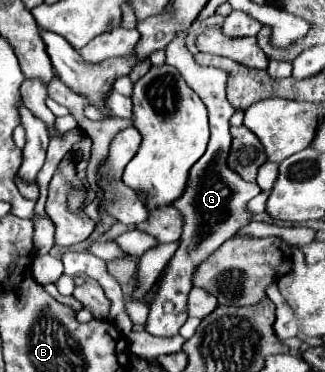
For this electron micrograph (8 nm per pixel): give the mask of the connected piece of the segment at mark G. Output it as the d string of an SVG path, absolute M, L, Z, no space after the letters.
M182 30L174 36L174 40L166 48L166 62L174 66L188 86L200 96L200 100L208 108L208 122L210 122L210 142L204 152L204 156L190 168L188 172L188 182L184 194L172 202L172 206L182 214L184 228L182 236L178 240L178 248L174 256L170 258L164 276L158 280L158 290L148 304L150 314L148 314L148 324L146 330L154 336L176 336L182 324L186 322L186 300L188 292L192 288L192 276L194 270L204 262L216 248L234 236L242 226L250 224L254 214L248 210L248 202L260 194L260 186L256 182L246 182L240 174L228 168L228 152L232 144L232 136L228 132L230 128L230 116L236 112L230 102L226 100L226 82L228 82L228 72L214 68L214 66L200 66L192 58L190 50L186 48L186 36L188 30Z

